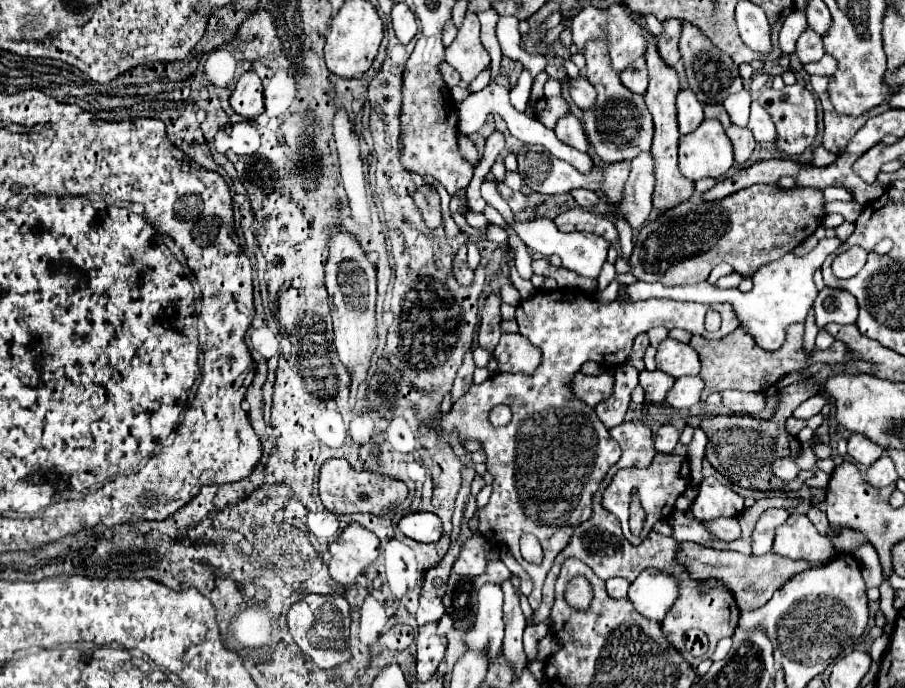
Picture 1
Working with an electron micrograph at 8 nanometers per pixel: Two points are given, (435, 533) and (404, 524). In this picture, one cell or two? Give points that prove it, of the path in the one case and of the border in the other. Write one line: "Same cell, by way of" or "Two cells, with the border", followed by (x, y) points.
Same cell, by way of (420, 529)

